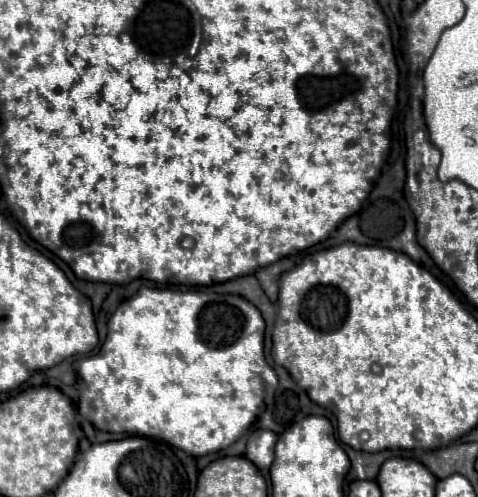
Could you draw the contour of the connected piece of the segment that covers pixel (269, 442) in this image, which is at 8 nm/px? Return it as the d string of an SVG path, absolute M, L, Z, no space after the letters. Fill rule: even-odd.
M255 430L247 440L247 452L245 456L257 466L257 468L269 468L273 462L273 446L277 442L277 436L271 430Z

